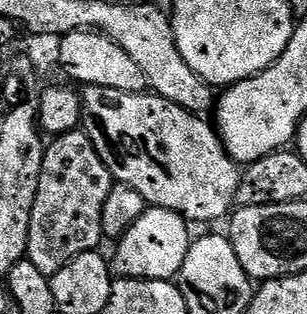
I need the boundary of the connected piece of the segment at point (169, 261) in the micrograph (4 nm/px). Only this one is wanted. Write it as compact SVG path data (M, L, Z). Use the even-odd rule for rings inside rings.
M149 206L116 243L112 271L124 279L172 281L182 271L185 254L190 252L193 243L189 228L188 221L175 211Z

